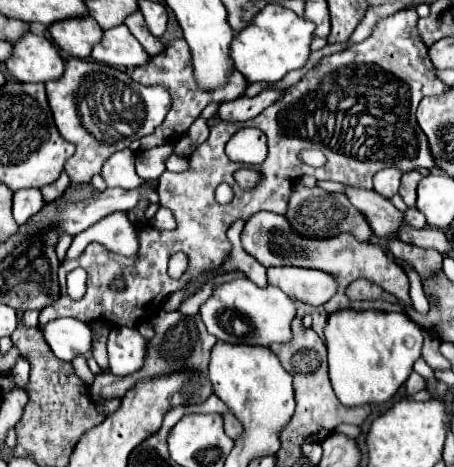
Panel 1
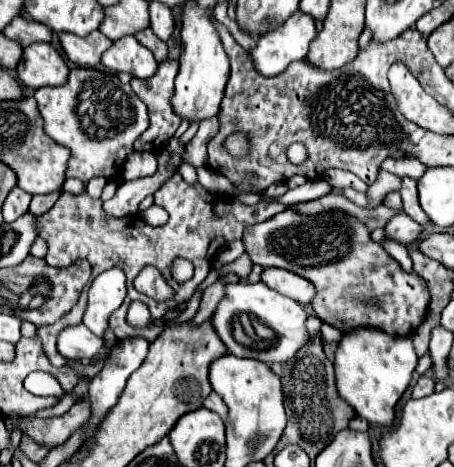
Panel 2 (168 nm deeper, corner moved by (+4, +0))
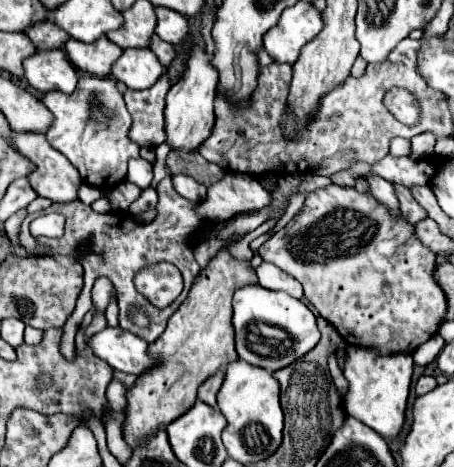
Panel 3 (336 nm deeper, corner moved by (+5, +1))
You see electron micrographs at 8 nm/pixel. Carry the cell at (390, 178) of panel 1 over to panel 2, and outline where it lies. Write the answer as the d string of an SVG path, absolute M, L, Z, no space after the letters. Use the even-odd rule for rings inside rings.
M403 156L403 158L399 158L399 160L395 160L395 158L385 160L385 162L381 164L381 170L391 172L391 174L395 174L395 176L399 176L399 178L403 178L403 176L421 178L427 168L425 168L423 164L419 164L419 160L415 160L415 156Z

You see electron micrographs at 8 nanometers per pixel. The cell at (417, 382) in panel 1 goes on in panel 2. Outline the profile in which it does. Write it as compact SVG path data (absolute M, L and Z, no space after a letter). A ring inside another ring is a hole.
M421 376L413 388L413 398L423 398L427 394L433 394L433 388L435 388L435 382L433 378L429 376Z

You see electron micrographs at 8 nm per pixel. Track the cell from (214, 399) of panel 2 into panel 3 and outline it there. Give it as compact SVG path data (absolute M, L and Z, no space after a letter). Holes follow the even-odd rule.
M216 371L214 375L210 375L210 377L198 387L198 399L202 399L204 403L208 403L210 407L216 407L216 393L218 393L222 381L224 381L224 371Z

